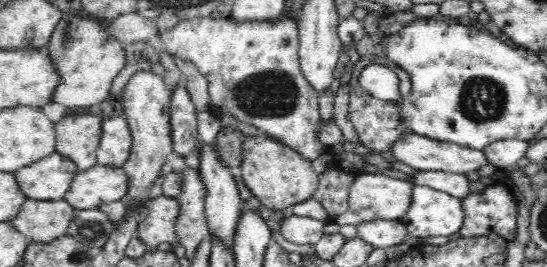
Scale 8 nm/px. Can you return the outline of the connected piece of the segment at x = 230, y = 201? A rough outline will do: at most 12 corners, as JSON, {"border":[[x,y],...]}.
{"border":[[203,145],[208,232],[227,249],[245,209],[230,168]]}

